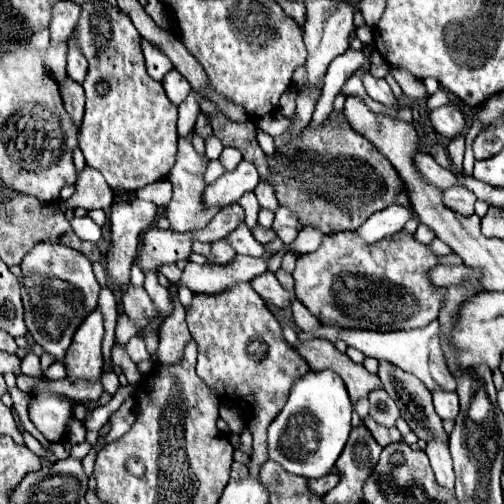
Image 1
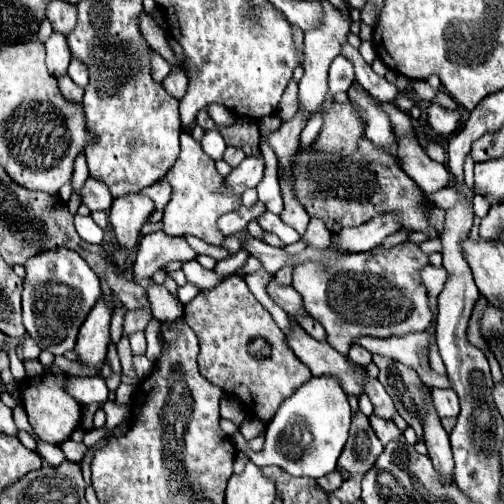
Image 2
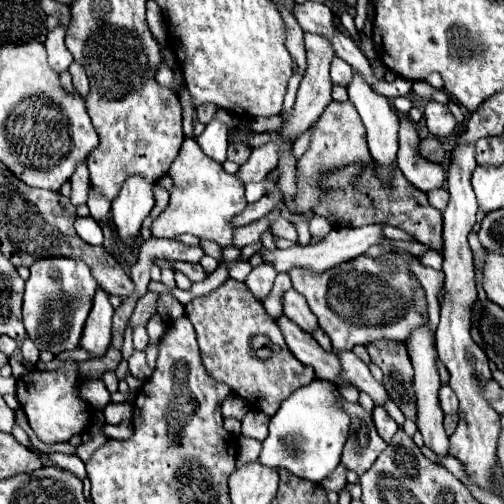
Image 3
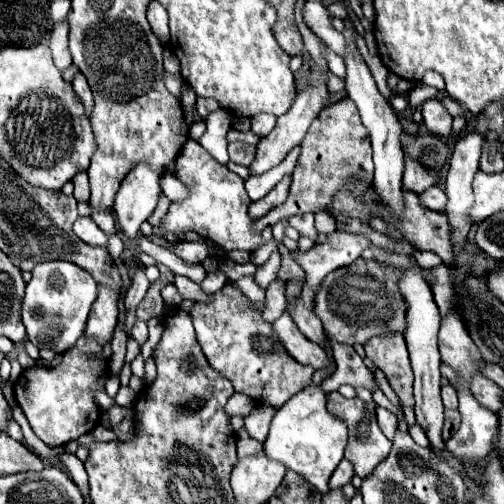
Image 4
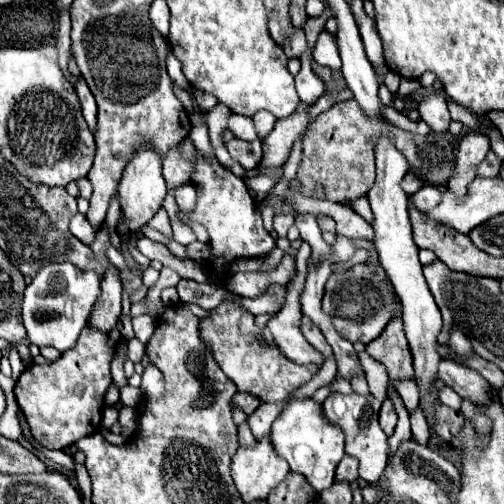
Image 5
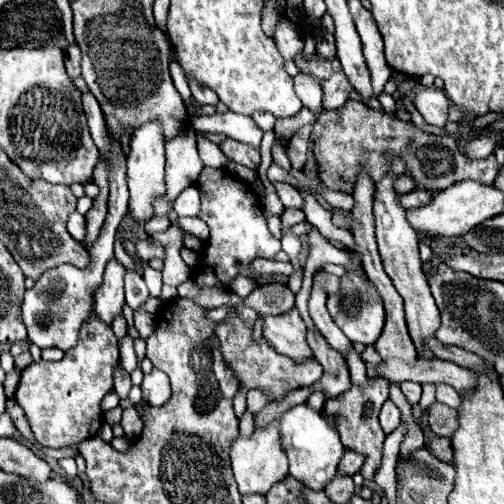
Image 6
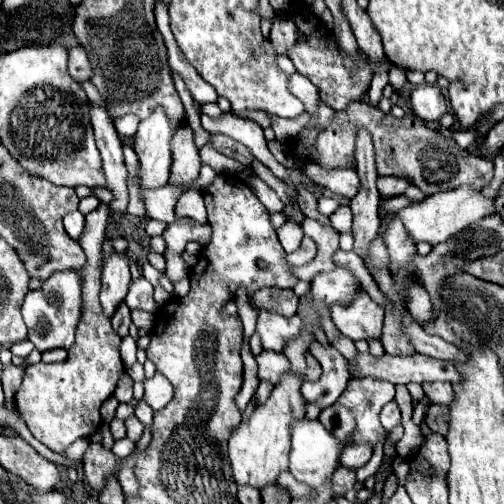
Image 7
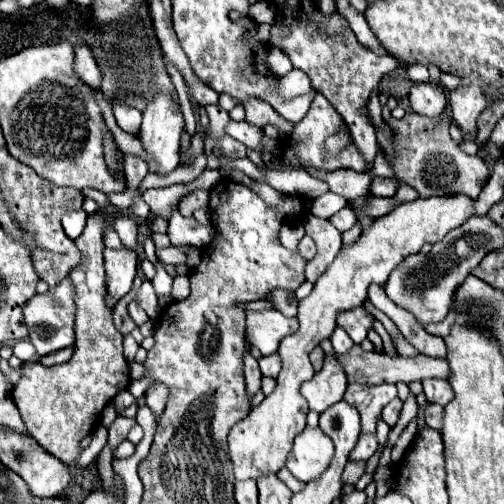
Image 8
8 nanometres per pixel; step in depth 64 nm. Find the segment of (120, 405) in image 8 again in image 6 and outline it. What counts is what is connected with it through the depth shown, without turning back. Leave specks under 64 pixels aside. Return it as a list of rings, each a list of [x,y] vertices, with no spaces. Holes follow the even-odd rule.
[[[118,364],[116,366],[116,372],[114,372],[114,390],[118,392],[120,398],[126,398],[128,392],[132,388],[132,382],[130,382],[130,374]]]

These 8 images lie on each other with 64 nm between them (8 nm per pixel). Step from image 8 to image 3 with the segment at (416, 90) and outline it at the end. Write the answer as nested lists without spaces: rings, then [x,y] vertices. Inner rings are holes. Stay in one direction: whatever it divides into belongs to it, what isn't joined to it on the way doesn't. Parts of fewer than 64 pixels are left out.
[[[426,100],[424,116],[426,116],[428,130],[434,132],[434,136],[438,136],[438,138],[450,136],[454,132],[454,128],[456,128],[456,120],[450,114],[450,110],[444,104],[438,104],[434,100]]]

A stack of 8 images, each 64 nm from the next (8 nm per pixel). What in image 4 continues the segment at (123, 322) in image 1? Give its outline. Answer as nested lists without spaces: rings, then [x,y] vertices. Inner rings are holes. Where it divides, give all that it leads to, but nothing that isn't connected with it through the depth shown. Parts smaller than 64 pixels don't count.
[[[160,278],[158,282],[154,282],[150,286],[148,294],[144,296],[144,300],[136,308],[136,320],[150,320],[154,316],[162,316],[162,312],[164,312],[164,300],[160,296],[162,286],[166,286],[164,278]]]

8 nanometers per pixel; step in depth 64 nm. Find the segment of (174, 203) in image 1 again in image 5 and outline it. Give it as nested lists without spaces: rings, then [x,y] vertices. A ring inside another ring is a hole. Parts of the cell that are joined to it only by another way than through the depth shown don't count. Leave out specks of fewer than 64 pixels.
[[[196,150],[196,162],[190,180],[196,188],[196,206],[188,214],[178,212],[178,220],[196,222],[208,230],[216,274],[224,276],[224,270],[232,262],[232,258],[256,258],[276,246],[276,240],[262,228],[262,216],[254,210],[256,206],[252,196],[246,192],[244,180],[234,176],[228,168],[220,166],[216,158]]]

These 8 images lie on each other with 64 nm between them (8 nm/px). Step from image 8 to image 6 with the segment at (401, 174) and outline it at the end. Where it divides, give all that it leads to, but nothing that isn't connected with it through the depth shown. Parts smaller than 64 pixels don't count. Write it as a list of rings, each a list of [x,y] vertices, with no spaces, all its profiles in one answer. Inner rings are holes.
[[[348,100],[342,108],[320,112],[310,132],[308,160],[302,172],[306,178],[318,180],[322,188],[340,192],[338,180],[356,184],[356,178],[362,172],[362,168],[366,168],[372,182],[378,182],[380,176],[384,176],[384,152],[392,152],[406,160],[408,174],[412,174],[418,188],[434,192],[444,190],[462,180],[492,184],[498,174],[498,162],[494,156],[488,156],[484,160],[468,160],[466,156],[462,156],[452,136],[426,134],[410,126],[408,122],[402,122],[388,112],[372,110],[358,100]]]

